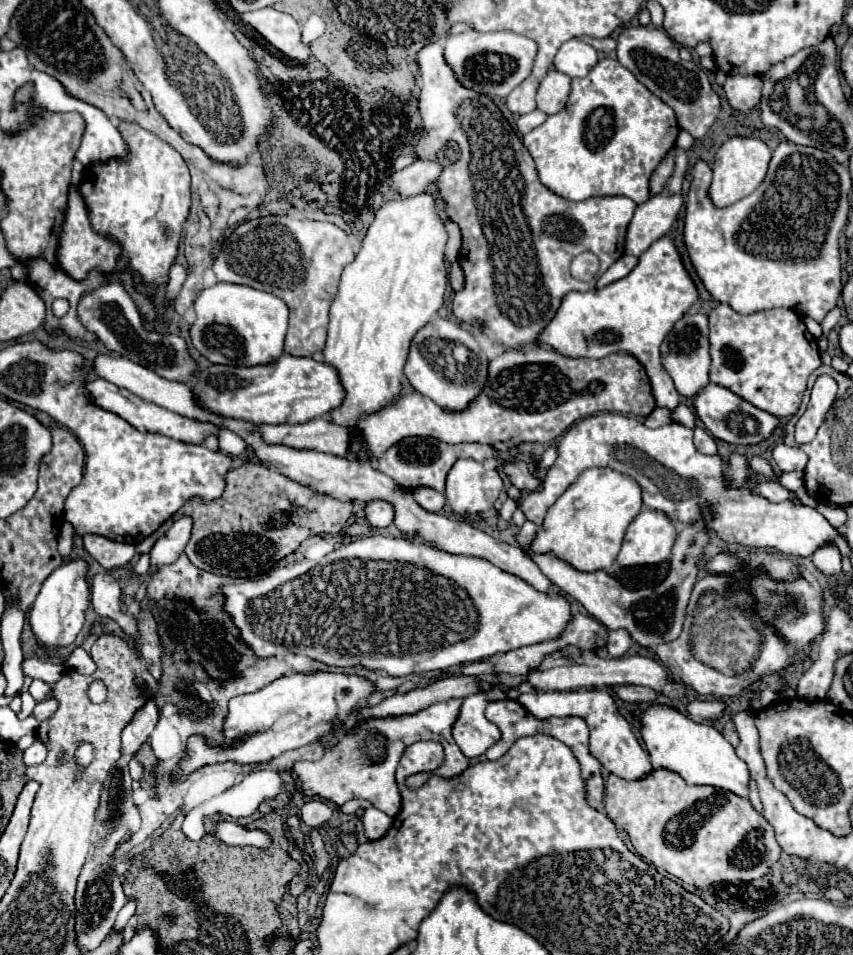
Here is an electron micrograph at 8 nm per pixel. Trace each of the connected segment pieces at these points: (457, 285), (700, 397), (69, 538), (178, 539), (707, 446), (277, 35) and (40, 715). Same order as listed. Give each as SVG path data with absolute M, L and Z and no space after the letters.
M457 262L451 264L451 270L449 270L449 284L451 284L451 288L457 292L457 290L463 288L463 282L465 282L465 278L463 278L461 266Z
M709 384L703 392L699 392L693 400L695 404L695 412L697 416L703 420L705 428L719 440L735 444L735 446L749 446L749 444L759 444L763 440L767 440L773 430L779 426L779 418L755 408L753 404L745 402L743 398L739 398L737 394L733 394L731 390L717 386L717 384Z
M65 522L61 528L61 534L59 534L59 554L63 558L69 558L71 544L73 544L73 526L69 522Z
M179 518L177 522L173 522L173 526L163 534L163 538L159 538L151 548L151 564L165 566L175 562L187 546L191 526L193 526L191 518Z
M695 428L695 446L703 454L717 454L717 444L715 444L713 436L707 434L707 430L703 430L703 428Z
M261 8L241 14L241 20L249 26L253 26L271 46L277 50L293 50L293 44L299 44L301 40L301 26L291 14L279 12L275 8Z
M51 696L47 702L43 702L43 704L37 704L37 706L35 706L33 716L41 722L41 720L49 718L49 716L55 712L55 708L57 708L57 702L55 702L55 700L53 700L53 696Z

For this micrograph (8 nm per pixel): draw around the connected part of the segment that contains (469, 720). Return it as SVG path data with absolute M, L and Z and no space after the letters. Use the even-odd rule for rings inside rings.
M495 688L493 692L477 692L463 700L461 714L453 724L453 738L467 758L485 754L495 742L501 740L501 730L485 718L485 706L493 700L503 700L505 690Z

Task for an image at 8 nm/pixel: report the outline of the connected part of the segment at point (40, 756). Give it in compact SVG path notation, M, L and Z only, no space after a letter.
M35 740L35 744L23 752L23 762L25 766L37 766L45 760L45 756L47 756L47 748L43 746L41 740Z

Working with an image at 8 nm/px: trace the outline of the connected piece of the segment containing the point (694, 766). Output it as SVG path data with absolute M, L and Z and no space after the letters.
M651 704L641 716L641 736L653 768L673 770L681 774L687 784L709 784L749 798L749 770L745 762L735 756L733 746L713 726L695 724L689 716L673 708Z

